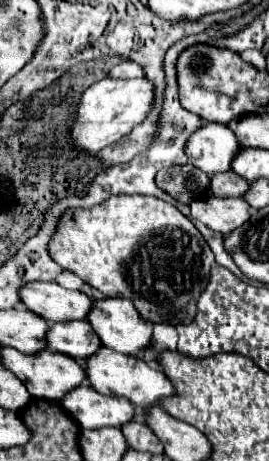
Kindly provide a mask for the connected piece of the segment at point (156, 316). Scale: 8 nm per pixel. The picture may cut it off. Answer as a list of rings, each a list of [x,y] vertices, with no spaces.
[[[113,195],[97,207],[65,211],[49,241],[49,255],[53,255],[63,269],[73,271],[103,295],[129,299],[143,319],[167,325],[191,323],[197,313],[195,303],[209,283],[209,269],[215,261],[207,241],[191,219],[171,203],[151,195]]]

